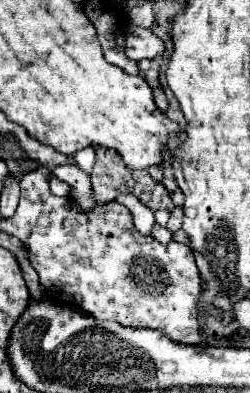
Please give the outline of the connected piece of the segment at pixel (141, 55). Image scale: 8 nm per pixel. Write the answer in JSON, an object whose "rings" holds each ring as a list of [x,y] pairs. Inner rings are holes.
{"rings":[[[136,30],[132,34],[126,34],[126,54],[132,60],[154,60],[164,54],[164,42],[154,36],[150,30]]]}

